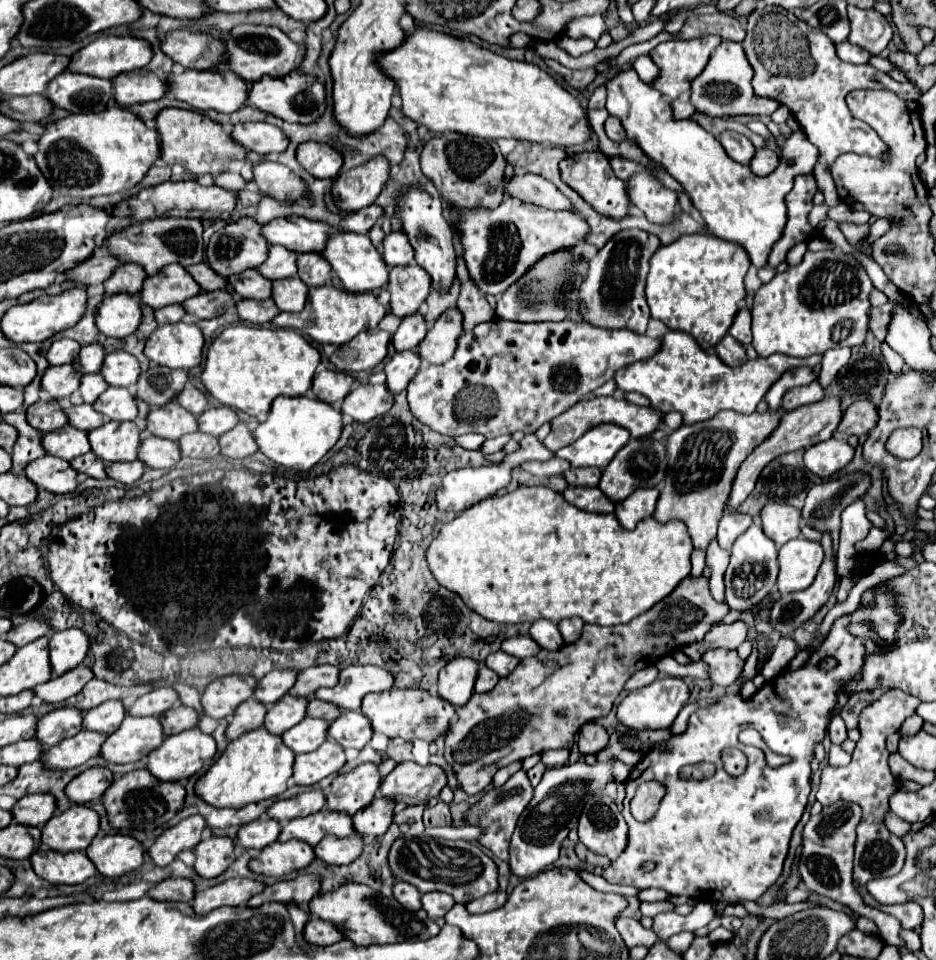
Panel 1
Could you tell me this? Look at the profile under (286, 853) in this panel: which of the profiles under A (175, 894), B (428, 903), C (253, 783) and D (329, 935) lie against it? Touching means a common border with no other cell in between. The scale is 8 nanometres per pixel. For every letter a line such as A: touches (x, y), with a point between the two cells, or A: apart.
A: apart
B: apart
C: apart
D: apart

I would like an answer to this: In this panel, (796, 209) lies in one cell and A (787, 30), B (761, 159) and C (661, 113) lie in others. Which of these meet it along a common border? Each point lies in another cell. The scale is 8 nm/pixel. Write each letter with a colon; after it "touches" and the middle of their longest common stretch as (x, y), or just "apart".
A: touches (815, 181)
B: apart
C: touches (786, 213)

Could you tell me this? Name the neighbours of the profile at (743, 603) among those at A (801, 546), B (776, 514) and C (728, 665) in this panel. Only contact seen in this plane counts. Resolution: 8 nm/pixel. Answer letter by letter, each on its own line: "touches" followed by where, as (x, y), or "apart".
A: touches (778, 570)
B: touches (766, 534)
C: apart

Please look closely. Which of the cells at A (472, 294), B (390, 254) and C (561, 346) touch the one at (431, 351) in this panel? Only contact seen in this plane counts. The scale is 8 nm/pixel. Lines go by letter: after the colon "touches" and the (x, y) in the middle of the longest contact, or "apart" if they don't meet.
A: touches (462, 317)
B: apart
C: touches (452, 354)

